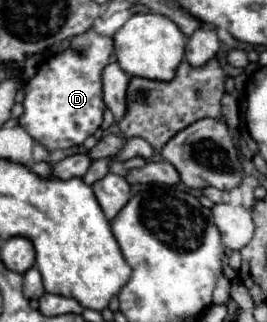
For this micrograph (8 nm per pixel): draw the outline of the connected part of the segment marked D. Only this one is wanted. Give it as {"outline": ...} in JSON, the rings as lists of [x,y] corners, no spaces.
{"outline":[[[88,29],[86,33],[80,33],[72,37],[70,47],[62,53],[56,53],[48,61],[44,61],[36,75],[26,81],[24,85],[24,113],[18,119],[18,125],[28,131],[28,135],[38,141],[42,147],[46,147],[50,153],[58,149],[70,149],[76,145],[82,145],[92,133],[96,133],[104,121],[106,103],[102,97],[102,71],[108,65],[108,57],[114,51],[114,41],[110,37],[104,37],[96,33],[94,29]]]}

